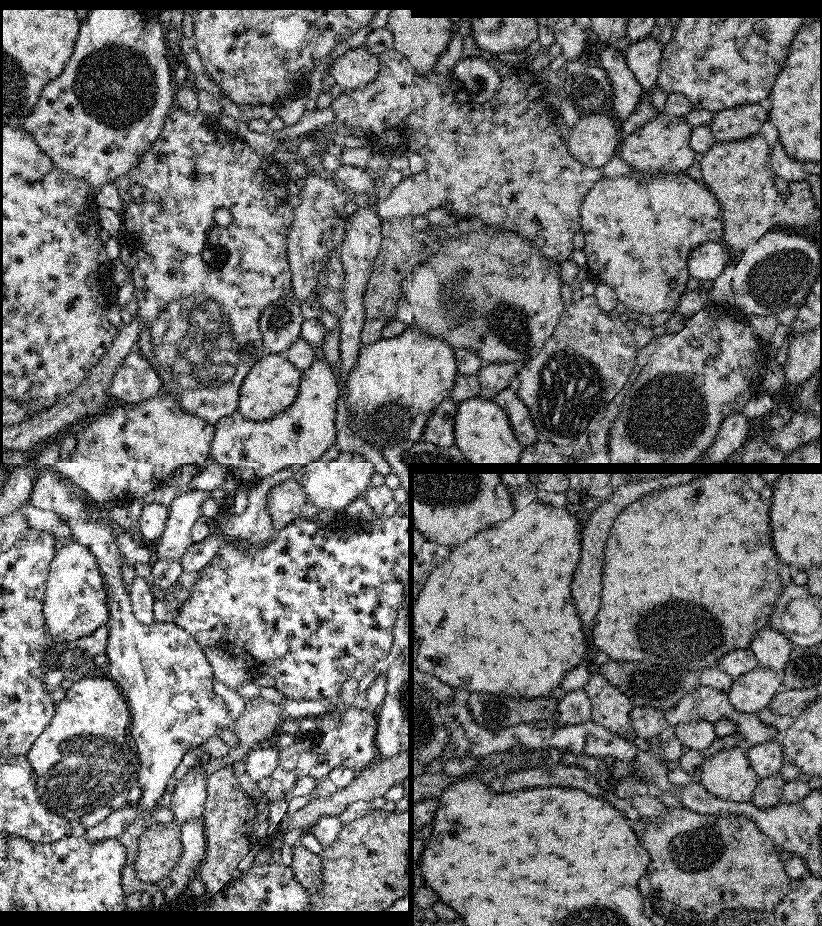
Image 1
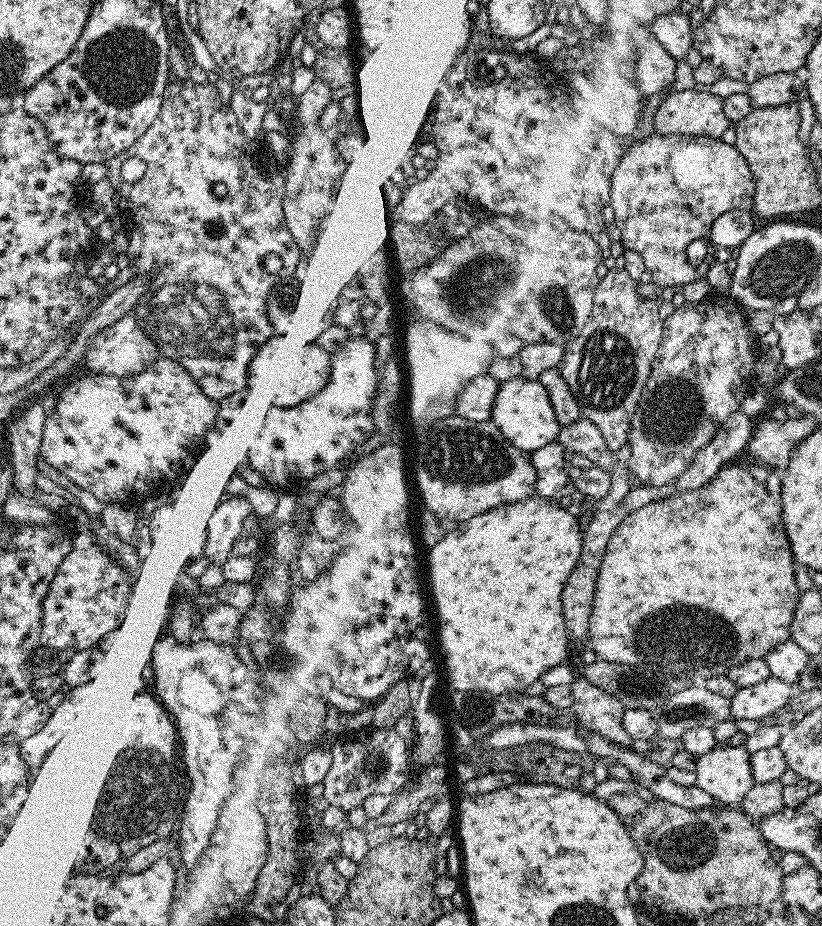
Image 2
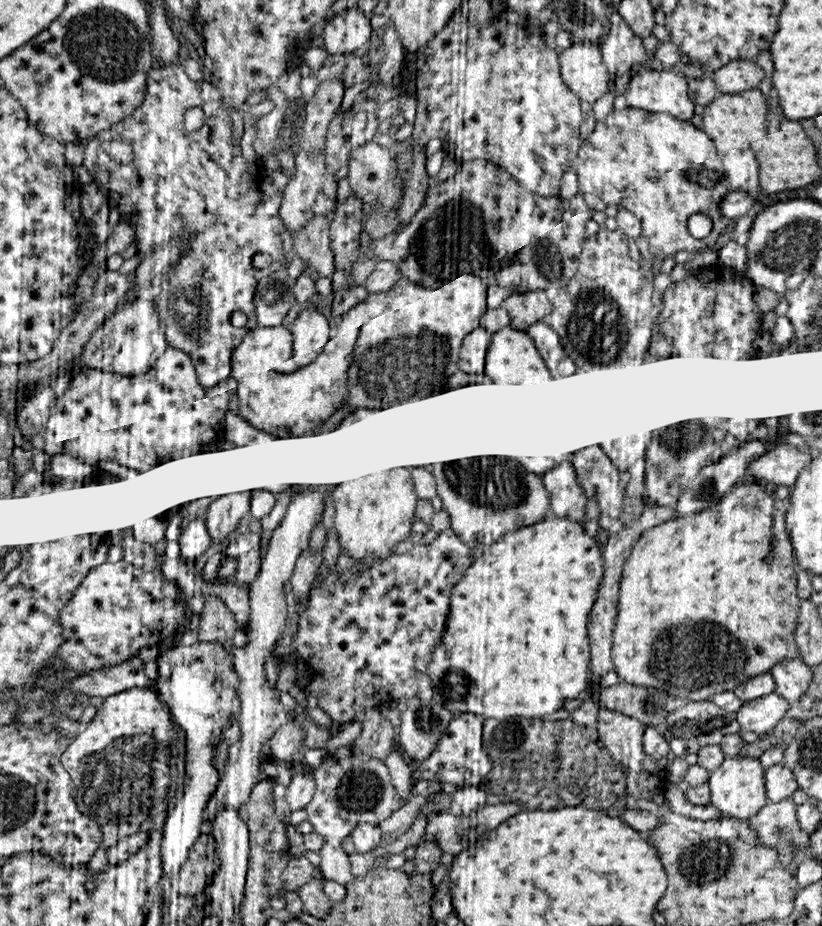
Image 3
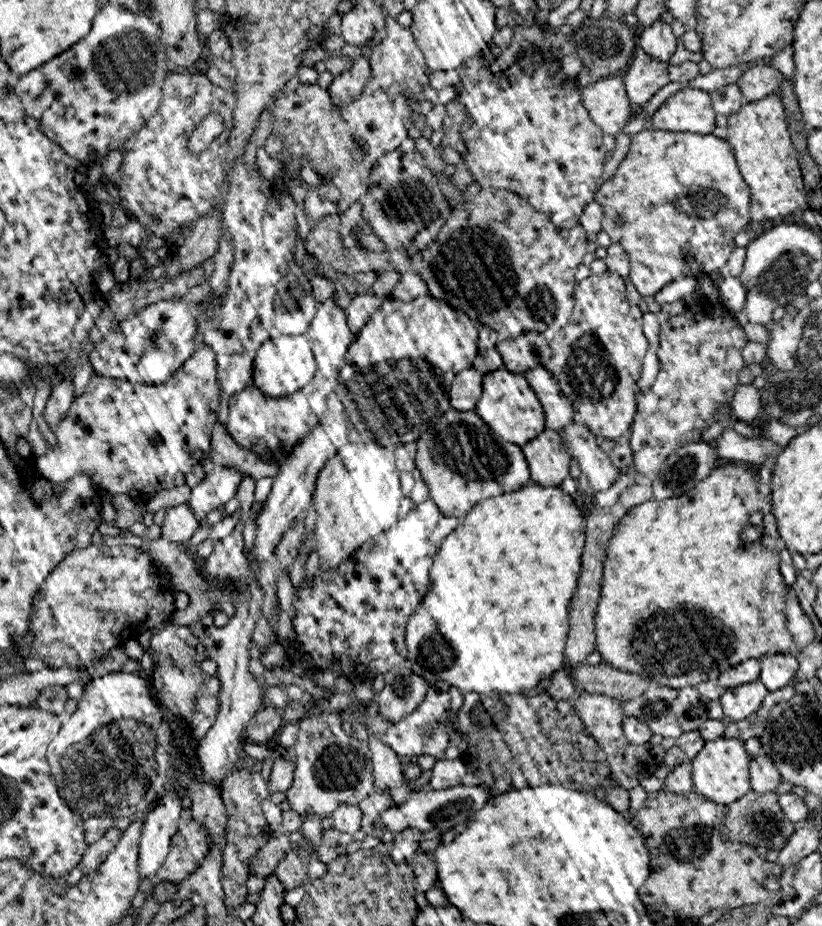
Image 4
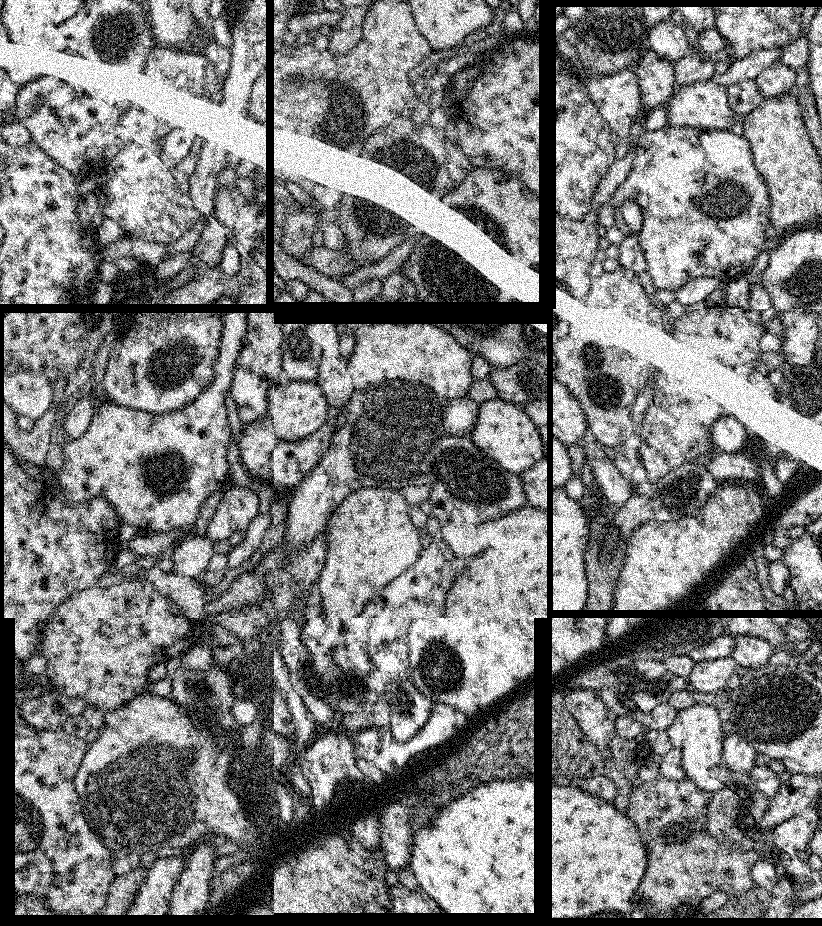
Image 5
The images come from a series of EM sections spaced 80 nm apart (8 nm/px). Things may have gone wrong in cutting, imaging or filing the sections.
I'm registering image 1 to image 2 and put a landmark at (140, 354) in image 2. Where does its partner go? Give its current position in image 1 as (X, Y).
(154, 381)

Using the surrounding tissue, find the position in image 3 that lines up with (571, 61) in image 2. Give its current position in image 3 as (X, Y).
(549, 9)

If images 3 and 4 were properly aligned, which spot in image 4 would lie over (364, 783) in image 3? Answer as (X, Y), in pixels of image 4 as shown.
(343, 760)

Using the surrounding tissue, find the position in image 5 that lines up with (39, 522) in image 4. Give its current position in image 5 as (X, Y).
(49, 561)

